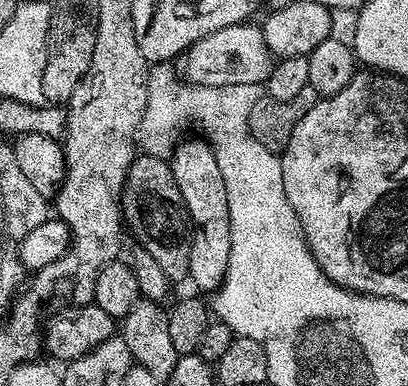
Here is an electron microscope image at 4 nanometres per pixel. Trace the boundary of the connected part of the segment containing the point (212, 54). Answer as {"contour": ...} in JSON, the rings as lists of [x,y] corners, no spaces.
{"contour":[[[255,22],[230,25],[226,29],[218,29],[218,33],[210,33],[189,47],[182,56],[185,80],[201,87],[225,87],[226,85],[267,84],[274,56],[266,45],[266,37]]]}

